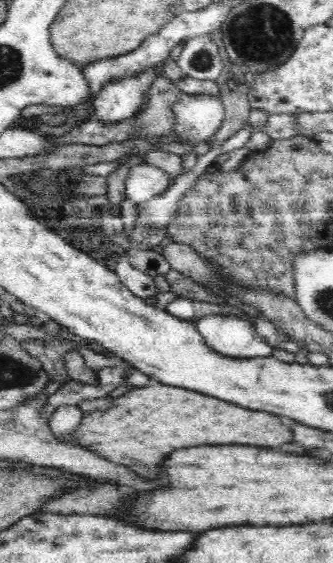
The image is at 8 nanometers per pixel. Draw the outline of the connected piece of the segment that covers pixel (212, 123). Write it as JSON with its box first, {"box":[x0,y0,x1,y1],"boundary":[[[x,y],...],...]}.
{"box":[172,93,225,147],"boundary":[[[182,93],[182,95],[180,95],[180,99],[174,103],[172,112],[174,112],[174,127],[172,127],[172,131],[174,130],[174,133],[176,133],[176,139],[178,139],[178,141],[172,142],[178,142],[180,144],[186,144],[186,146],[195,147],[199,143],[206,143],[206,141],[210,140],[218,131],[218,128],[222,125],[225,116],[225,107],[222,100],[216,95]]]}

